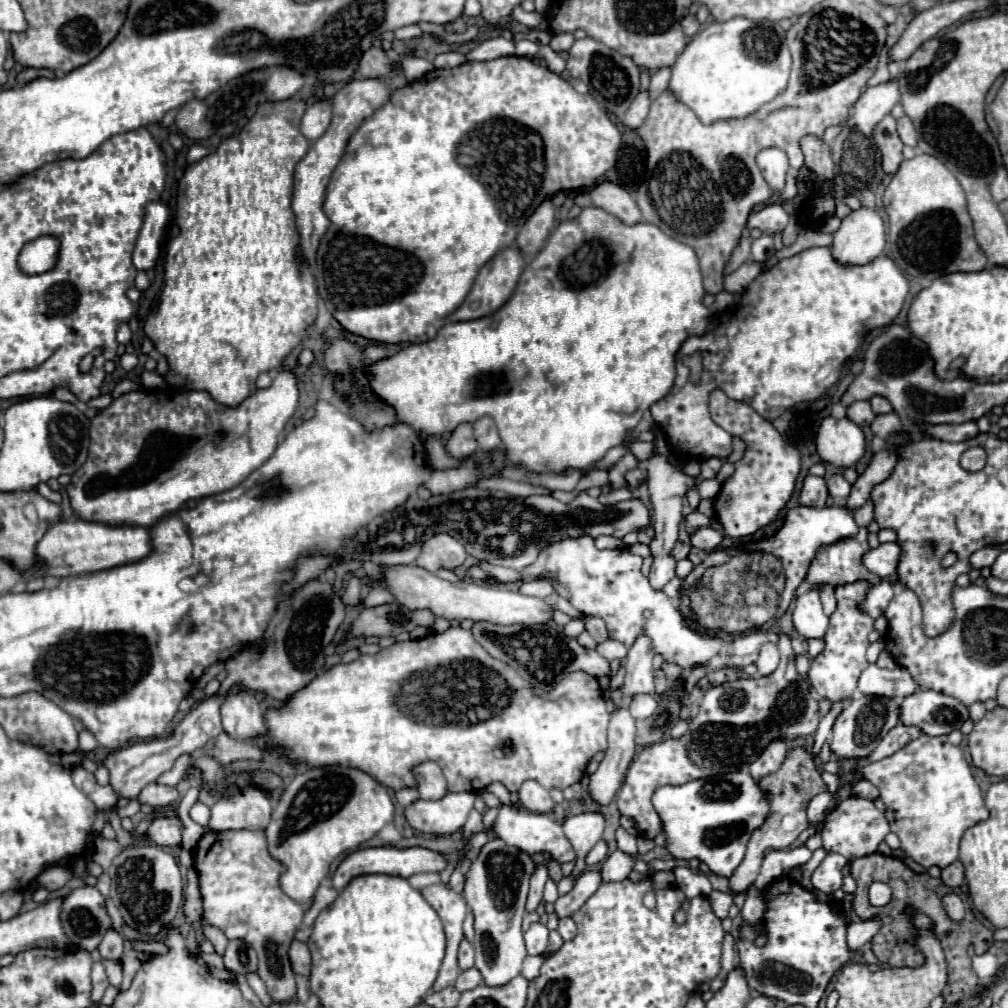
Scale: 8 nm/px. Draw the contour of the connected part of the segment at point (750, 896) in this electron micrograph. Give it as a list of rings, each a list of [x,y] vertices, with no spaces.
[[[750,885],[748,891],[746,891],[744,907],[742,907],[744,921],[748,921],[748,923],[760,923],[762,921],[762,915],[764,915],[764,909],[766,909],[766,903],[764,903],[758,887]]]

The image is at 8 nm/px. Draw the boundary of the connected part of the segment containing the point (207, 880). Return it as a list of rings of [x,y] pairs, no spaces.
[[[230,829],[224,833],[204,833],[194,847],[194,867],[198,871],[200,895],[204,901],[202,923],[224,931],[228,941],[242,939],[252,945],[258,953],[258,973],[266,983],[268,993],[278,1003],[294,999],[296,981],[288,961],[288,945],[302,925],[304,907],[296,905],[296,901],[280,889],[278,879],[284,873],[284,865],[268,853],[264,831]]]

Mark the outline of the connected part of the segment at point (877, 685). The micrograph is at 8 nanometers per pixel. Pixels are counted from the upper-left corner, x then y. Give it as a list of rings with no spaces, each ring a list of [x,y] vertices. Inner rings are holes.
[[[868,665],[864,673],[860,675],[858,689],[864,695],[880,695],[880,697],[892,697],[892,699],[904,699],[912,695],[918,685],[910,677],[908,669],[896,667],[896,669],[880,669],[878,665]]]

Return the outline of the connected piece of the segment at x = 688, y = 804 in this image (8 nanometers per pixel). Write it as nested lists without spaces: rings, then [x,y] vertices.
[[[726,773],[654,791],[652,805],[662,821],[666,851],[674,859],[700,859],[718,877],[730,877],[746,853],[750,833],[764,823],[770,801],[748,773]]]

